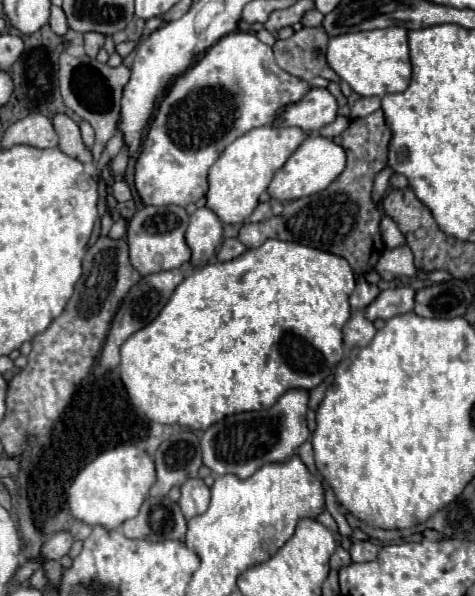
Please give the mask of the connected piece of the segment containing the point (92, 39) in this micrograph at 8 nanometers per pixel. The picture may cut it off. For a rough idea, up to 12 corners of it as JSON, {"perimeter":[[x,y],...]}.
{"perimeter":[[98,32],[84,34],[84,52],[96,56],[104,44]]}

